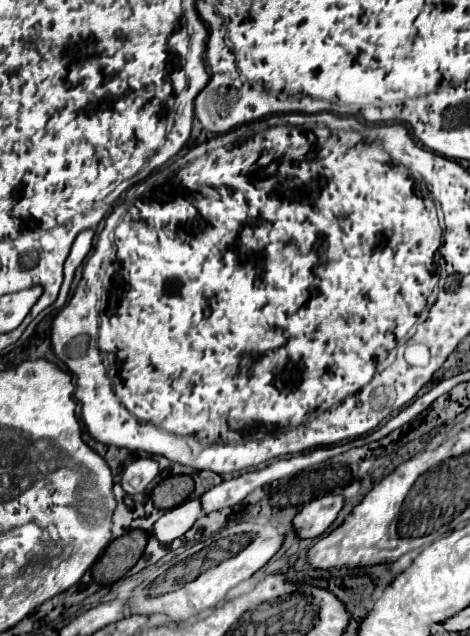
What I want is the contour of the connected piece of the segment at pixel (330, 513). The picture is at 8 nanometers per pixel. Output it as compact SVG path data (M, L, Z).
M320 496L300 508L292 518L292 528L296 530L298 538L318 538L324 530L336 520L344 498L342 496Z

